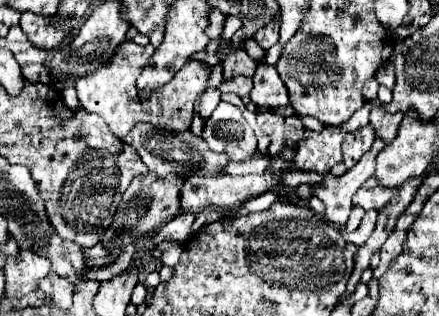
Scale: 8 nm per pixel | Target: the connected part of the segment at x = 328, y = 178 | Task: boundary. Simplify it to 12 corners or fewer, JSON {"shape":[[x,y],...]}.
{"shape":[[376,140],[342,176],[322,174],[312,184],[326,218],[344,226],[356,190],[374,174]]}

